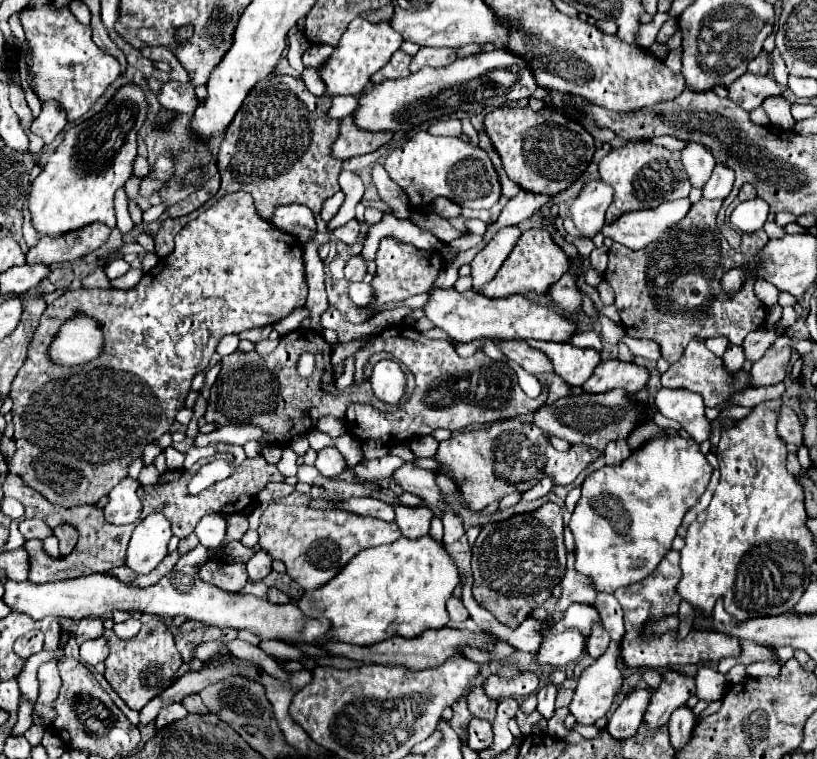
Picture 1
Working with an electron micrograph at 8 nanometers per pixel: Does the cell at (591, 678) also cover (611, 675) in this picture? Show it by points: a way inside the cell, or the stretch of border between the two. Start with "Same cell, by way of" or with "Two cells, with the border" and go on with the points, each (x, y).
Same cell, by way of (601, 677)

